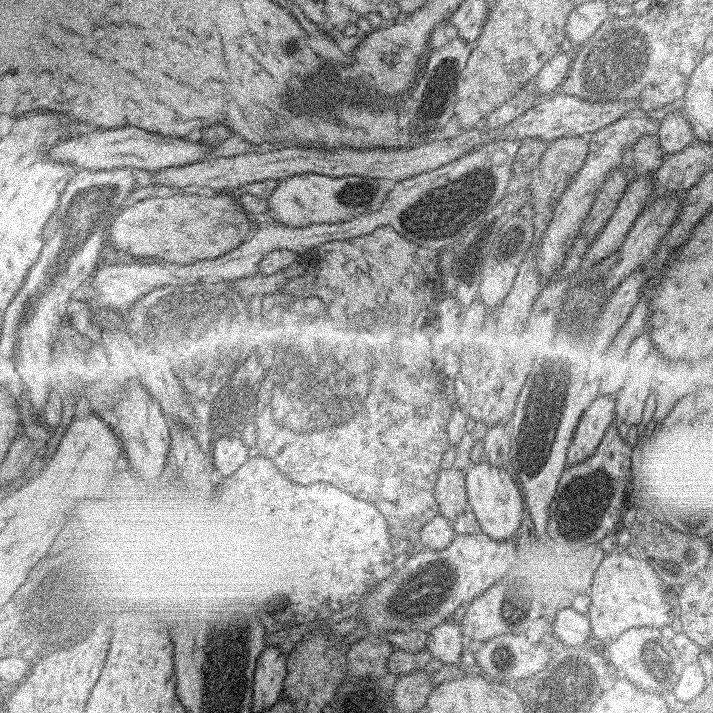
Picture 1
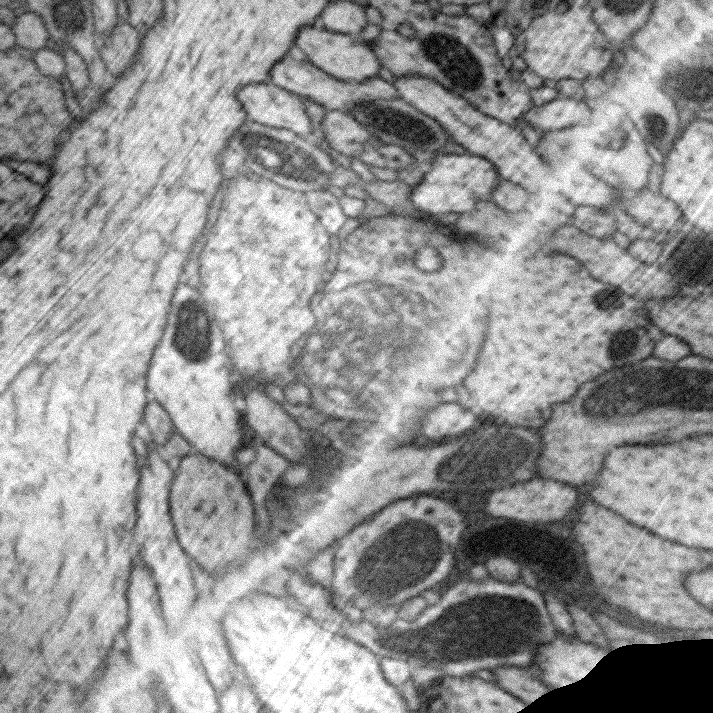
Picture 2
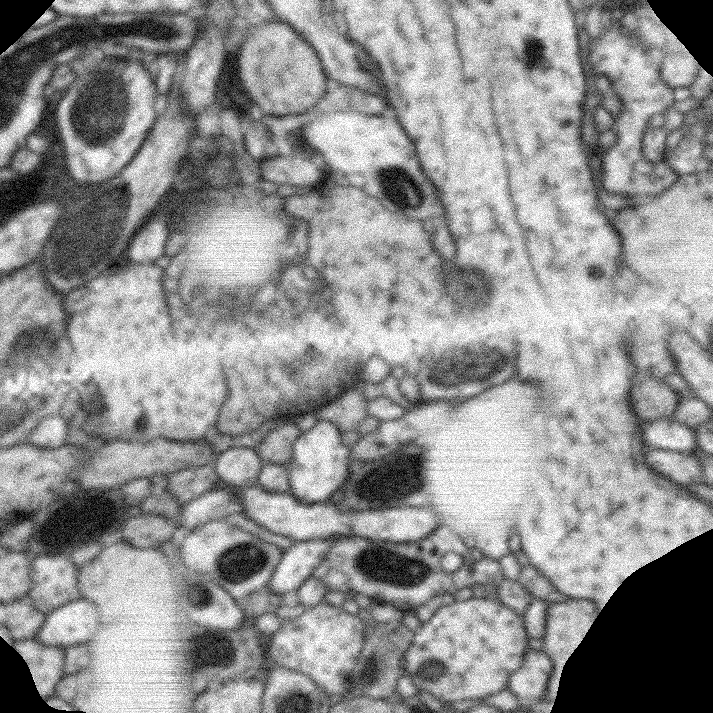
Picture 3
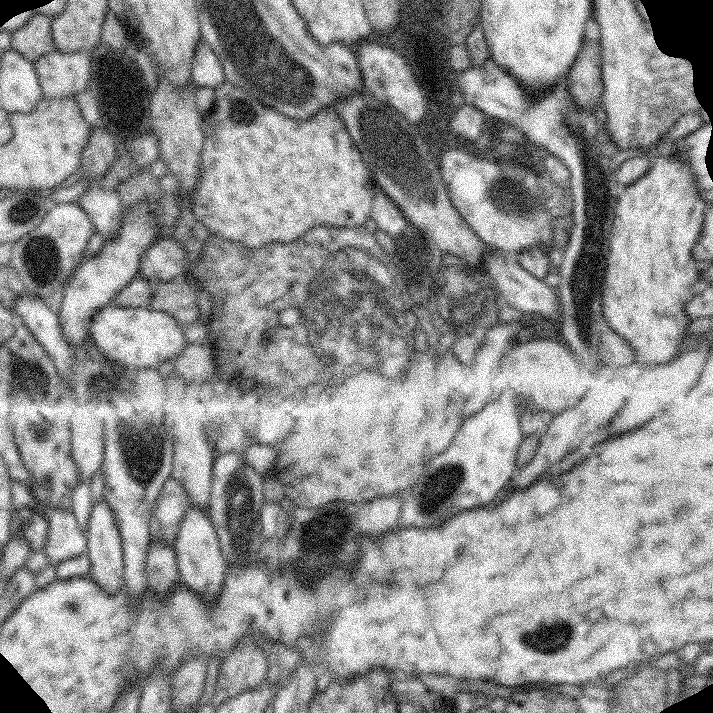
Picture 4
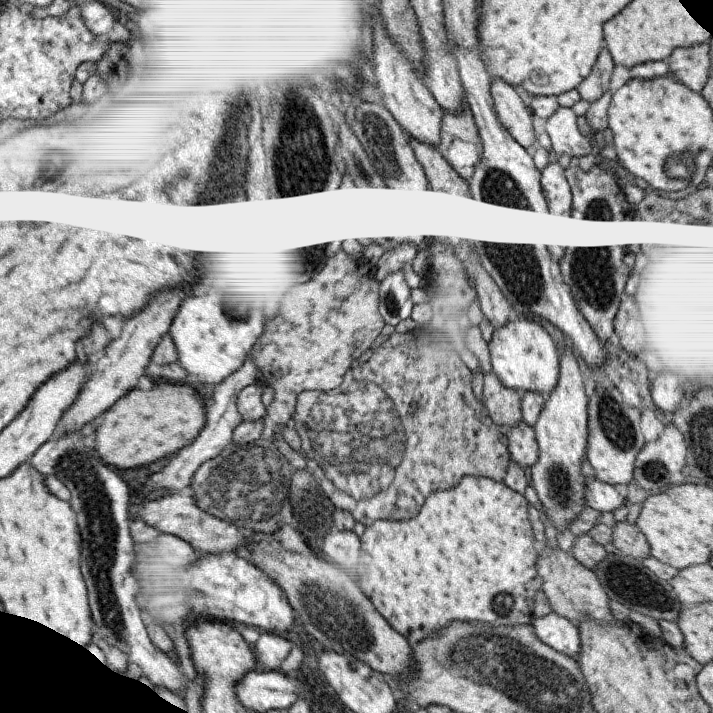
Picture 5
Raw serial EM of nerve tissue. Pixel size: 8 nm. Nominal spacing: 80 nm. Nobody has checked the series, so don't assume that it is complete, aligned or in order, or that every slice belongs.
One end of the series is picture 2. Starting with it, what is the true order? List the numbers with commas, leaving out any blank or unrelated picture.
2, 3, 4, 5, 1

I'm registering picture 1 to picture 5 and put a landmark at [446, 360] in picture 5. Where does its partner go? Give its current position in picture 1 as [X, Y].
[438, 418]

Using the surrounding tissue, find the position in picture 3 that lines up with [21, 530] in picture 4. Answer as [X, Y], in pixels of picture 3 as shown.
[487, 586]

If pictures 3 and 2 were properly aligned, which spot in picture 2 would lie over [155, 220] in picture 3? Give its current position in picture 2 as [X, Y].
[435, 430]

